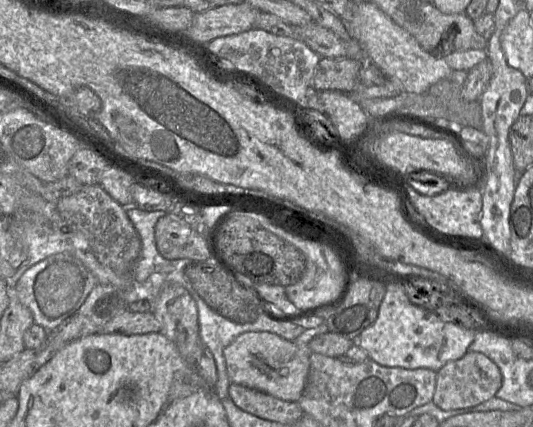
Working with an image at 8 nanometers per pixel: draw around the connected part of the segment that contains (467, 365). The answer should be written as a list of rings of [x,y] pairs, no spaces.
[[[469,351],[437,372],[432,402],[442,410],[473,407],[494,397],[501,385],[502,375],[497,364],[483,353]]]

